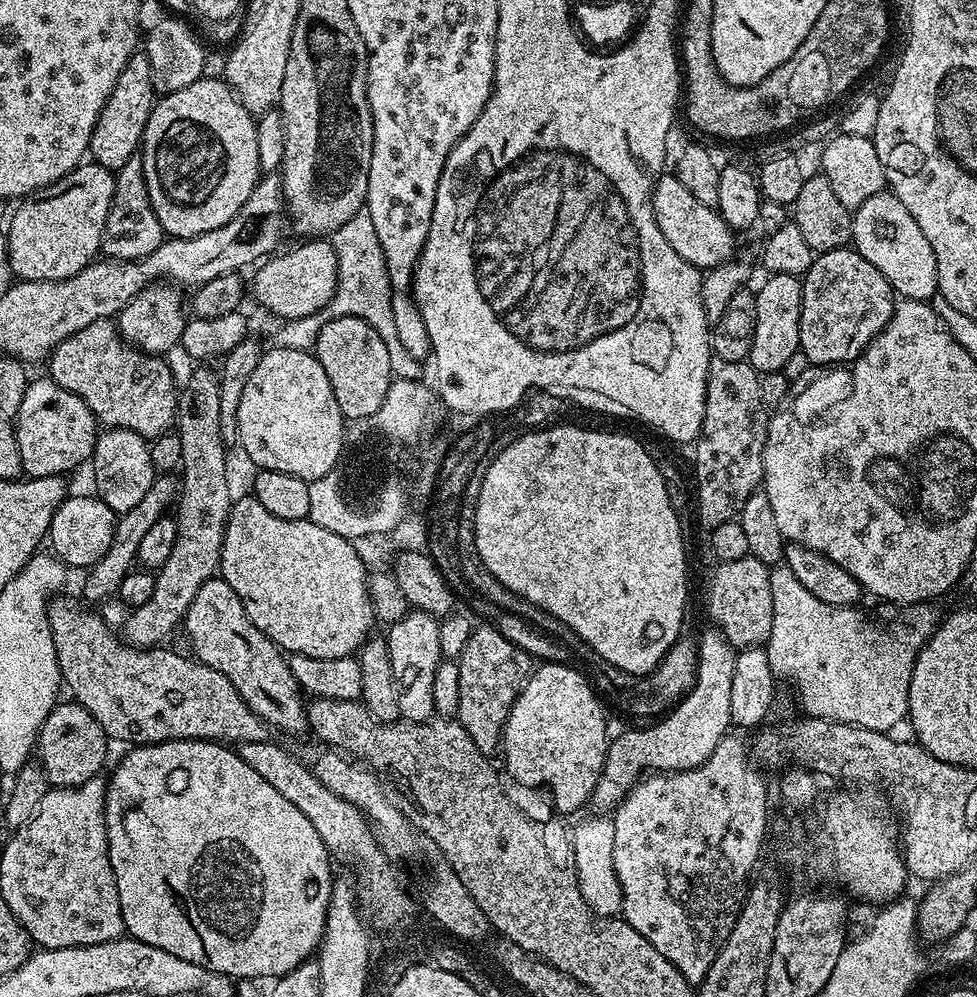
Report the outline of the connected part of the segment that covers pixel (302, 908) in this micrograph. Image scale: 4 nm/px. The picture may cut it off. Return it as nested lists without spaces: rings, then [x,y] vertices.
[[[167,740],[161,744],[141,744],[133,747],[120,760],[120,765],[112,772],[112,780],[107,781],[108,793],[106,794],[106,802],[104,803],[104,817],[106,818],[106,834],[108,835],[108,853],[110,854],[110,866],[114,870],[114,878],[118,886],[118,902],[122,906],[122,918],[124,919],[124,927],[127,935],[134,940],[141,940],[150,946],[158,946],[158,950],[166,950],[170,954],[174,954],[178,958],[186,958],[186,962],[194,962],[198,966],[206,966],[206,970],[214,970],[215,972],[224,972],[227,976],[235,978],[237,981],[255,981],[258,976],[272,976],[271,978],[279,978],[285,976],[290,970],[298,967],[302,961],[309,959],[319,949],[321,940],[324,939],[324,927],[326,926],[326,918],[328,917],[328,903],[332,897],[332,886],[334,877],[332,877],[332,864],[330,853],[325,846],[322,838],[318,836],[318,831],[314,830],[314,825],[298,810],[298,806],[294,806],[289,799],[280,795],[269,782],[261,777],[253,769],[243,761],[236,750],[225,746],[219,742],[211,740]]]

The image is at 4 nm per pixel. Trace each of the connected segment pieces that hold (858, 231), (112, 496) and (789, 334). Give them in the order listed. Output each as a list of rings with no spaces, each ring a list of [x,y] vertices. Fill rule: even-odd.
[[[885,190],[874,198],[866,198],[866,202],[862,202],[862,206],[855,209],[852,217],[851,243],[856,251],[862,254],[862,258],[866,258],[866,262],[870,262],[870,266],[875,266],[882,278],[890,282],[897,297],[928,302],[937,295],[938,266],[934,262],[934,250],[930,250],[930,242],[926,242],[922,230],[918,230],[918,222],[914,222],[910,210],[906,210],[906,206],[902,206],[902,202],[898,202],[898,198],[893,196],[891,191]]]
[[[110,428],[97,435],[90,461],[92,476],[96,479],[94,492],[99,500],[110,506],[112,512],[119,514],[132,509],[156,480],[158,473],[151,464],[149,445],[145,437],[125,428]]]
[[[790,274],[769,275],[761,288],[755,289],[758,318],[754,322],[754,346],[750,346],[748,363],[763,374],[783,372],[786,361],[800,351],[800,315],[802,314],[801,277]]]

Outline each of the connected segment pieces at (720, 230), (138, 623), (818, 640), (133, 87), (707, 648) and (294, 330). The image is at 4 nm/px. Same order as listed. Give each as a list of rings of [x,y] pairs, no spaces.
[[[664,174],[652,185],[652,213],[658,222],[658,230],[674,246],[678,258],[690,262],[696,268],[707,270],[731,260],[733,229],[729,228],[717,209],[702,206],[686,186],[674,174]]]
[[[196,366],[188,384],[183,385],[178,396],[178,411],[174,421],[174,432],[180,436],[182,450],[179,467],[184,470],[178,503],[174,508],[174,519],[178,526],[178,538],[174,538],[174,546],[170,550],[170,558],[155,573],[154,594],[142,606],[131,609],[124,620],[122,636],[133,648],[155,648],[165,643],[164,639],[175,628],[181,627],[185,614],[190,610],[190,602],[194,602],[194,594],[202,590],[202,586],[217,575],[220,566],[220,555],[224,545],[224,535],[228,525],[228,516],[232,513],[234,495],[228,485],[228,460],[224,457],[226,445],[219,433],[219,414],[221,399],[219,397],[219,379],[217,373],[211,372],[208,366]]]
[[[783,562],[771,569],[770,586],[774,594],[774,626],[766,645],[770,670],[777,681],[789,680],[792,683],[797,702],[808,711],[805,713],[817,720],[837,720],[875,732],[891,733],[896,730],[892,728],[905,723],[912,671],[918,654],[936,631],[938,623],[933,605],[925,602],[901,607],[893,620],[880,625],[867,620],[859,612],[859,607],[830,606],[830,602],[814,598],[814,594],[810,594],[810,590],[806,590],[806,586],[794,578]]]
[[[138,50],[128,59],[126,66],[122,66],[122,74],[118,74],[114,90],[110,90],[110,98],[106,98],[106,106],[102,106],[102,114],[94,126],[88,152],[95,163],[115,170],[126,166],[129,158],[137,155],[157,96],[158,93],[152,89],[150,62],[143,51]]]
[[[719,630],[711,631],[699,637],[696,685],[689,690],[688,695],[667,715],[657,719],[653,728],[636,728],[633,732],[624,732],[617,740],[615,737],[609,743],[604,769],[594,786],[590,801],[591,807],[597,808],[597,813],[611,813],[645,774],[685,772],[702,766],[710,754],[714,754],[718,742],[729,735],[733,727],[730,694],[738,652]]]
[[[360,209],[350,221],[343,223],[336,232],[331,233],[330,239],[335,248],[335,256],[338,258],[339,270],[334,298],[326,307],[315,311],[314,314],[283,321],[279,325],[273,343],[277,347],[311,351],[316,345],[319,330],[322,330],[327,322],[333,321],[336,317],[358,317],[374,327],[382,342],[386,344],[386,350],[390,355],[391,372],[396,378],[421,379],[423,363],[412,358],[398,340],[392,308],[392,284],[389,282],[385,256],[382,254],[378,234],[375,233],[374,222],[371,221],[368,210]]]

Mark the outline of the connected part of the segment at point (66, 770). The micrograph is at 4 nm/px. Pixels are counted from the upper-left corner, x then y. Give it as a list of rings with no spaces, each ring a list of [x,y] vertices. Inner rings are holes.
[[[75,702],[57,703],[40,728],[40,736],[34,749],[38,763],[44,769],[49,785],[54,788],[73,788],[92,780],[105,770],[104,759],[108,756],[110,741],[98,726],[94,714]]]

